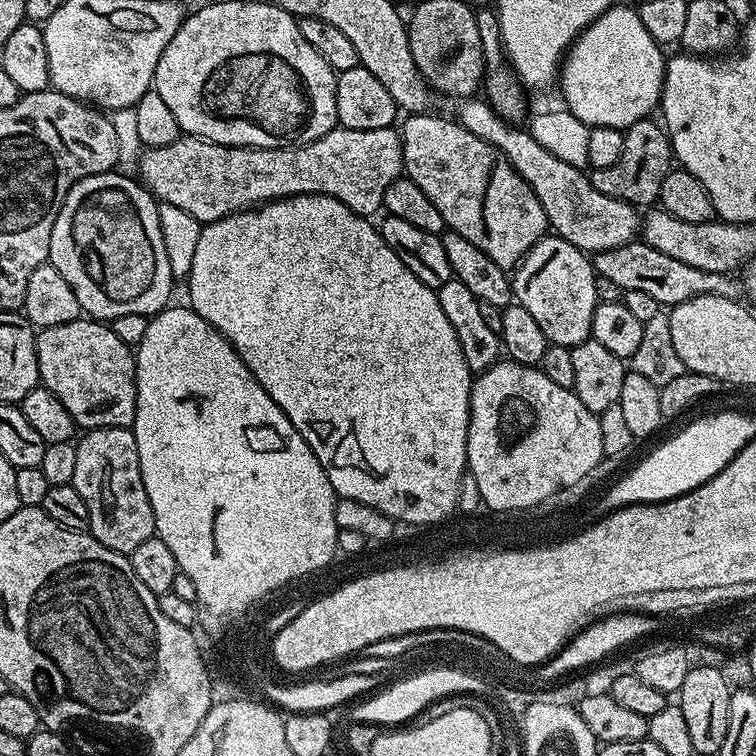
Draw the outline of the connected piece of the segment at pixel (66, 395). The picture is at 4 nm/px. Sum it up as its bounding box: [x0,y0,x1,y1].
[36,318,136,429]

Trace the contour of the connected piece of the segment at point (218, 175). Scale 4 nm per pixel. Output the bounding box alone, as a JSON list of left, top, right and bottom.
[138,127,404,224]

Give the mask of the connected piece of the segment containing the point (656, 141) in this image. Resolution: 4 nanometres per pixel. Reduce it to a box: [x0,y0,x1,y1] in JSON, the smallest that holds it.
[591,118,674,206]

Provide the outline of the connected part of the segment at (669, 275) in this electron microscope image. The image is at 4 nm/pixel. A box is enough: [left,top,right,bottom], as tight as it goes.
[594,242,742,306]

